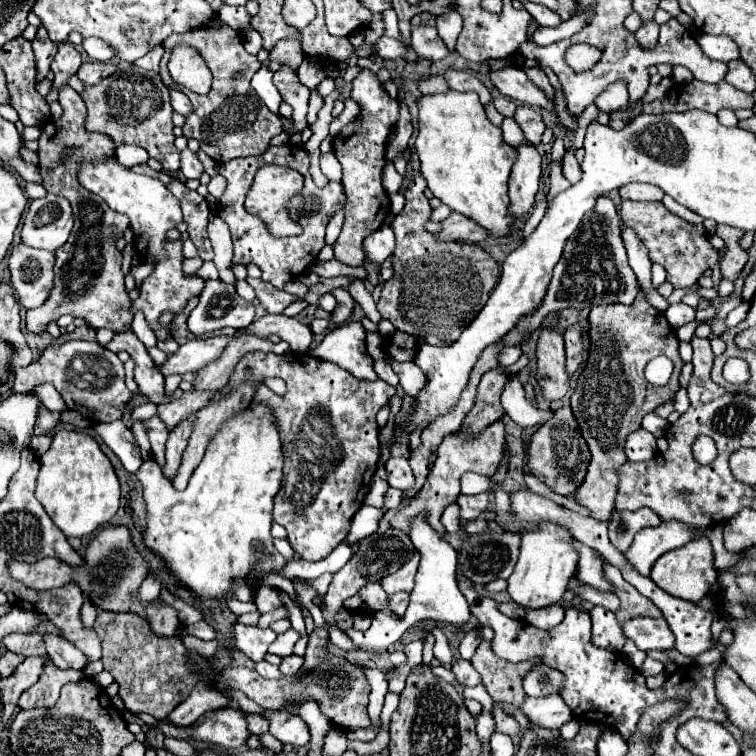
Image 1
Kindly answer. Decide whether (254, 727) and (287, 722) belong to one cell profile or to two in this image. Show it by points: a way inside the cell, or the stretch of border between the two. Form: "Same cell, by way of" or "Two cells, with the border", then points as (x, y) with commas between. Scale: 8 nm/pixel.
Two cells, with the border (262, 714), (268, 719), (270, 725), (269, 732)

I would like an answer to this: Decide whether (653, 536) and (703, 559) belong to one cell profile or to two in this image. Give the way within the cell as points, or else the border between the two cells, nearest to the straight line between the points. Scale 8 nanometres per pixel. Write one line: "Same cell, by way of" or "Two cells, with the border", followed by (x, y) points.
Two cells, with the border (649, 576), (651, 567), (653, 567), (655, 561), (661, 555), (673, 551), (673, 549), (678, 549), (703, 534)

